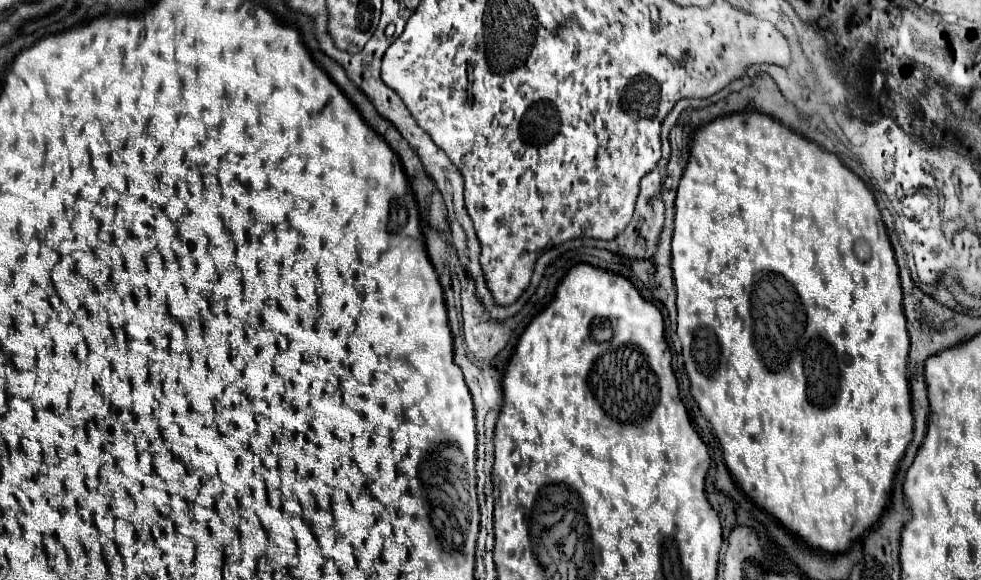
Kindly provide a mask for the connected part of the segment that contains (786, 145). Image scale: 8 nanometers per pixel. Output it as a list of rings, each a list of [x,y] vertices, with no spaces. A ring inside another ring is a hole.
[[[761,111],[729,113],[699,127],[691,137],[689,163],[675,199],[671,265],[679,311],[677,335],[683,343],[691,395],[717,435],[729,473],[759,507],[775,515],[787,529],[791,529],[791,533],[795,533],[795,537],[803,537],[807,545],[815,545],[815,549],[823,549],[827,553],[847,551],[849,545],[883,513],[897,463],[901,461],[913,433],[907,381],[909,333],[905,327],[901,281],[875,197],[867,185],[837,159],[837,155],[825,151],[771,115]],[[861,241],[869,245],[871,255],[867,261],[859,261],[855,255],[855,243]]]

